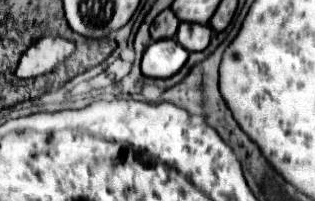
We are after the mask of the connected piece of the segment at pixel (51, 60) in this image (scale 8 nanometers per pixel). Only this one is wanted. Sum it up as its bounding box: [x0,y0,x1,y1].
[16,36,74,78]

